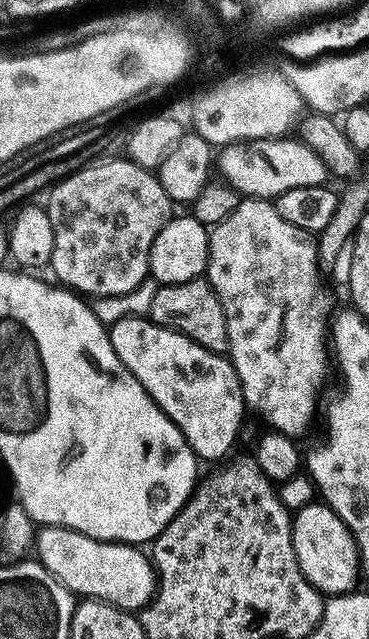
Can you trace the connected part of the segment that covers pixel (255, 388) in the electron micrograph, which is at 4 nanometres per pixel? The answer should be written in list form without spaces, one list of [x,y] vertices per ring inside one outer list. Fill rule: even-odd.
[[[246,198],[235,209],[235,214],[227,217],[223,225],[212,228],[209,236],[209,269],[207,272],[207,281],[215,289],[223,309],[227,313],[227,333],[229,334],[229,354],[228,358],[233,364],[235,373],[241,382],[245,406],[250,412],[253,411],[266,423],[266,428],[281,431],[287,437],[300,440],[301,435],[309,431],[309,426],[313,423],[313,418],[318,418],[319,407],[317,411],[317,402],[321,399],[321,390],[325,387],[325,382],[329,379],[329,367],[331,371],[331,320],[334,318],[333,299],[325,295],[323,276],[320,271],[319,261],[317,260],[317,244],[311,238],[309,232],[303,229],[295,229],[291,221],[283,221],[279,217],[276,206],[267,199]]]

